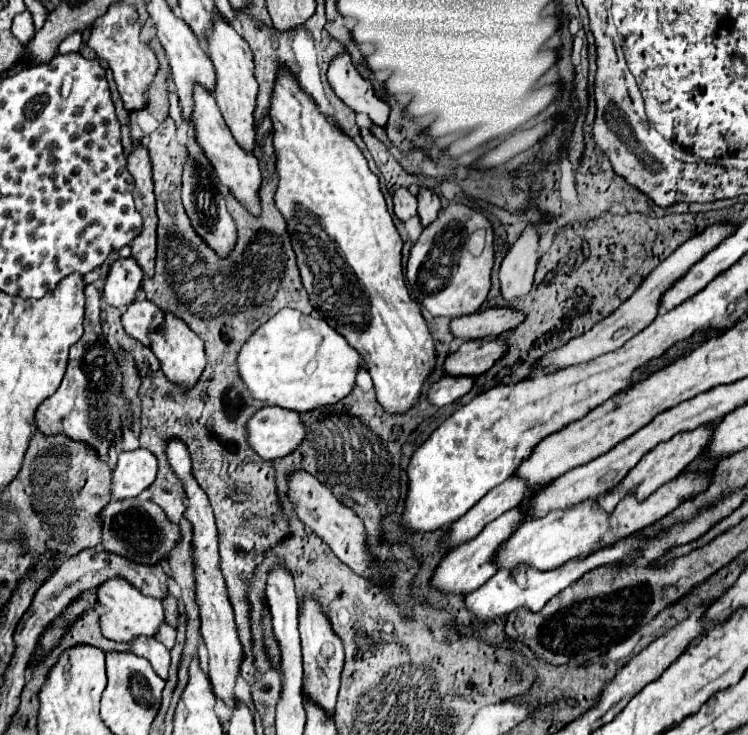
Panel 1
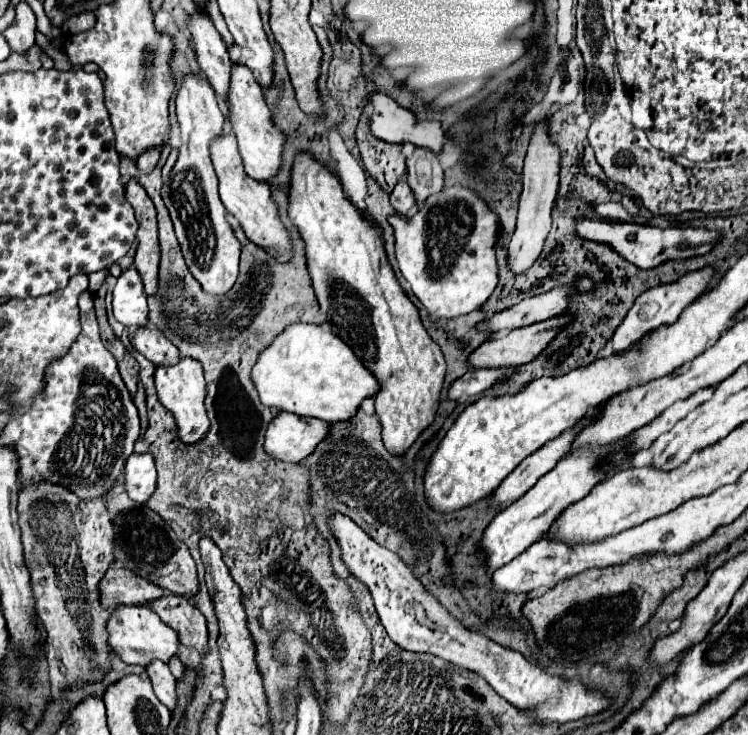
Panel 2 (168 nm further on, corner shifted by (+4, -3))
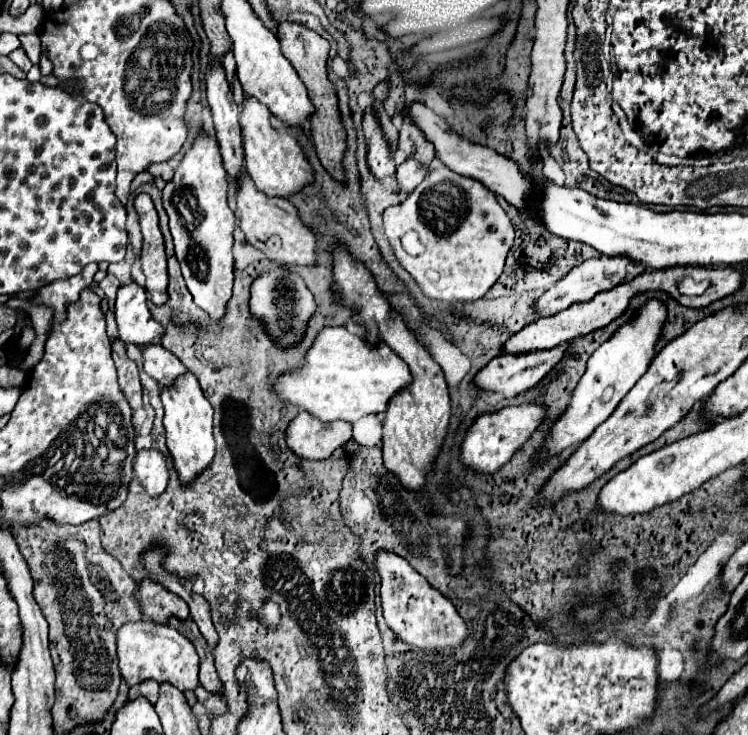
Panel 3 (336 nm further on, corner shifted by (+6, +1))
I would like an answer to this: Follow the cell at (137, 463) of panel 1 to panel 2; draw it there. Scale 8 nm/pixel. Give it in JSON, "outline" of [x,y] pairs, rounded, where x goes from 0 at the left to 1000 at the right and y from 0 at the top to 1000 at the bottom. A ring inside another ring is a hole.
{"outline":[[[201,616],[174,619],[168,638],[166,638],[166,649],[168,649],[171,676],[182,684],[195,684],[209,665],[206,622]]]}

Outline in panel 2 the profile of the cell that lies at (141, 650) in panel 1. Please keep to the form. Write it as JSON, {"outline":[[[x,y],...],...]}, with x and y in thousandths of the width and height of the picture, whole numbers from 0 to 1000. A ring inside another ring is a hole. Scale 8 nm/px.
{"outline":[[[201,902],[201,907],[195,910],[195,916],[198,916],[198,924],[203,927],[203,935],[206,935],[209,948],[230,970],[235,965],[235,956],[238,956],[233,918],[227,916],[227,910],[219,902]]]}

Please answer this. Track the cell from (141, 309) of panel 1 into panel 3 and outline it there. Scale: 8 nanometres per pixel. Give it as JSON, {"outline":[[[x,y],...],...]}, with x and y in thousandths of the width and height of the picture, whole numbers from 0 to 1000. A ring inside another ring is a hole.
{"outline":[[[203,467],[203,472],[190,475],[193,483],[193,505],[209,516],[214,524],[230,524],[230,518],[249,507],[249,499],[230,483],[225,475],[219,475],[214,467]]]}

